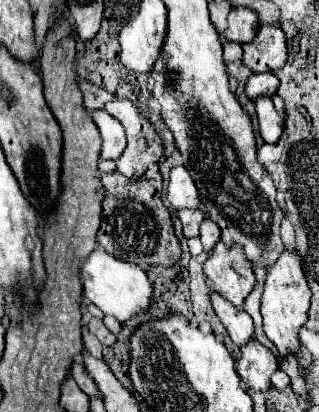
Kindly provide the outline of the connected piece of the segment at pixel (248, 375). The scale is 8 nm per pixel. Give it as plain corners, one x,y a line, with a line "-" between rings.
251,338
241,346
241,358
237,362
237,372
241,380
253,390
267,390
271,386
269,378
279,368
277,358
269,348

